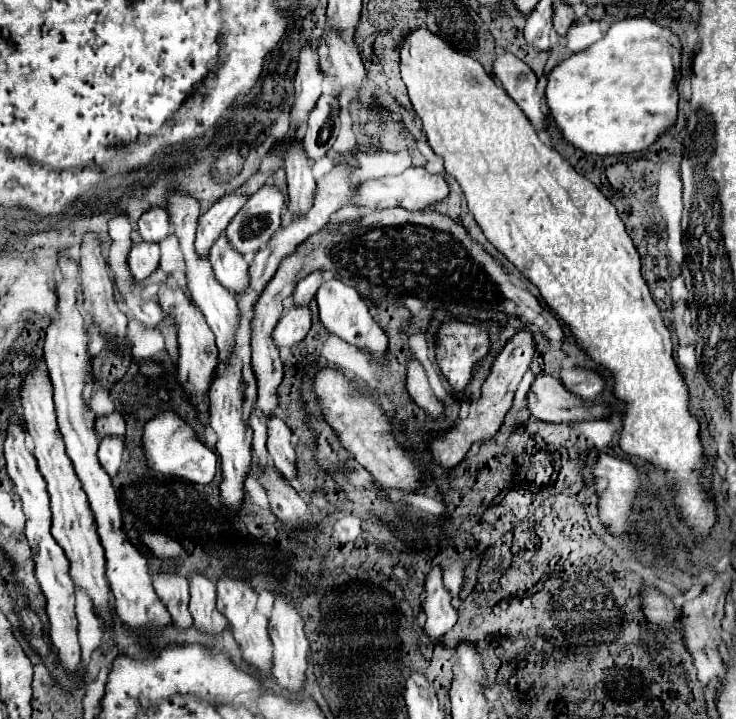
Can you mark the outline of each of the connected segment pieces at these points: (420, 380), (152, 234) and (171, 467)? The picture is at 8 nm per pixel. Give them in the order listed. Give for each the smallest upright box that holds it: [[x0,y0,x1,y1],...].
[[406,359,444,417],[138,207,172,243],[142,411,216,485]]

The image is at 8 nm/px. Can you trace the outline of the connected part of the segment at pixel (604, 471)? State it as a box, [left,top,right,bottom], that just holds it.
[594,455,639,535]

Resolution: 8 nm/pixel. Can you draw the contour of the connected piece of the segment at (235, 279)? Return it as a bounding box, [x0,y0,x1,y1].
[208,235,248,293]

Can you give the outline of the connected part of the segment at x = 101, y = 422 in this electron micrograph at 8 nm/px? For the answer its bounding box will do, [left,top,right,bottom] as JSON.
[94,411,126,439]

